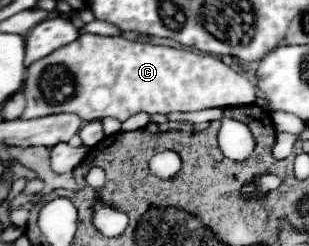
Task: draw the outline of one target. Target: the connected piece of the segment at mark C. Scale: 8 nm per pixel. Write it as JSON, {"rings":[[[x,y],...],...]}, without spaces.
{"rings":[[[91,33],[79,35],[57,53],[35,61],[27,69],[23,93],[27,99],[23,119],[75,113],[87,123],[105,117],[115,117],[123,123],[137,113],[167,115],[219,105],[241,107],[257,99],[251,81],[213,55]]]}

